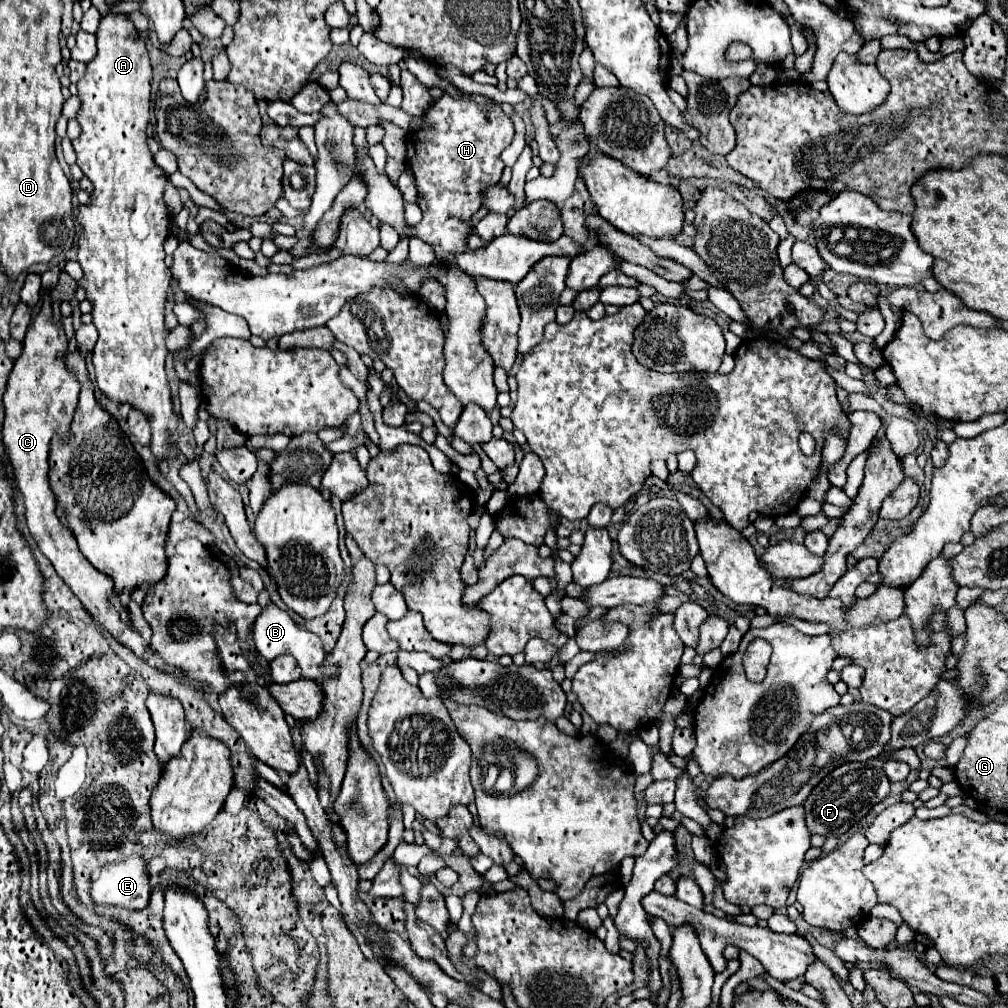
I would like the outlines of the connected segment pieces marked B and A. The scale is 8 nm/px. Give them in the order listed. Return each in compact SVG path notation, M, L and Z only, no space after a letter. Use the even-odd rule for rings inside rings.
M270 603L254 621L254 643L258 653L266 659L266 661L274 661L280 655L292 655L300 669L302 669L302 677L316 677L324 679L324 677L334 677L336 675L336 665L326 665L326 649L322 639L308 631L302 629L300 625L296 625L296 621L282 609L278 609L274 603Z
M108 13L102 17L96 31L98 53L92 61L86 63L86 73L78 81L78 99L82 105L78 109L76 121L80 123L82 133L72 141L72 147L76 151L76 165L92 181L94 191L90 193L90 203L78 205L74 211L76 223L82 227L78 239L78 263L84 271L84 277L76 281L76 287L86 291L86 299L92 303L92 323L98 329L98 341L92 353L96 385L110 401L128 403L148 417L152 429L150 449L158 461L160 471L166 475L170 461L168 453L176 447L176 439L180 437L178 417L172 407L170 385L164 371L164 361L170 353L166 347L166 337L170 331L164 327L164 307L172 273L164 265L166 255L162 245L170 235L172 215L164 201L168 177L154 163L146 145L152 67L146 45L144 41L136 41L136 35L138 31L126 15Z

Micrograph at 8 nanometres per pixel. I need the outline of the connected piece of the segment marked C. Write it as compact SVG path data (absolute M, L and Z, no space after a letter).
M44 305L38 317L34 319L34 323L28 327L22 355L14 361L14 369L8 377L8 385L2 399L4 409L6 409L6 419L2 427L2 443L14 469L16 487L20 489L22 499L24 499L26 523L38 549L50 559L56 573L66 581L66 585L80 599L84 609L102 627L106 627L116 641L132 649L138 657L144 657L152 667L176 677L178 671L172 667L168 669L168 665L164 665L164 661L142 641L140 633L132 629L126 607L120 603L120 597L114 595L112 579L92 569L88 559L80 553L76 539L72 537L72 531L64 527L56 515L56 501L50 489L50 479L48 479L50 443L54 437L60 437L62 441L72 439L70 425L72 425L74 411L78 407L78 393L80 393L80 383L72 377L72 373L64 365L66 347L68 347L68 341L64 337L64 329L54 325L52 315L50 315L50 305Z

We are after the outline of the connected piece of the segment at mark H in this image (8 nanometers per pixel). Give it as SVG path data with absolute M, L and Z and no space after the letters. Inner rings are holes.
M448 93L442 95L440 101L432 103L426 111L426 129L408 133L408 155L406 163L414 173L416 187L418 187L418 205L424 213L422 221L414 227L416 237L426 241L434 247L436 259L448 259L452 253L466 251L466 237L472 233L472 227L468 225L470 217L480 209L480 191L486 185L494 185L502 175L502 159L500 153L506 149L514 139L514 125L504 115L500 105L496 105L492 111L484 109L484 97L482 95L464 95L464 99L452 99Z

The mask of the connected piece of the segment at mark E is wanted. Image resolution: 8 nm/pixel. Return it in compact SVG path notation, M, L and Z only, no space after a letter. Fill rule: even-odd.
M132 855L120 865L102 869L92 885L92 901L104 907L142 911L150 901L150 883L144 861Z

